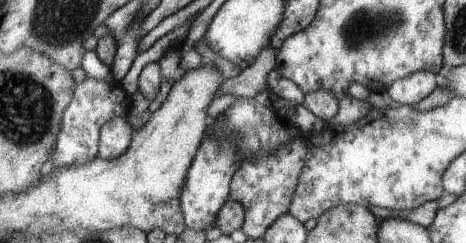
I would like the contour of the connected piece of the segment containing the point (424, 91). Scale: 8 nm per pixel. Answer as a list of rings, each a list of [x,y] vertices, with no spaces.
[[[417,71],[393,81],[386,92],[394,101],[412,106],[432,93],[438,85],[440,85],[438,75],[433,71]]]

